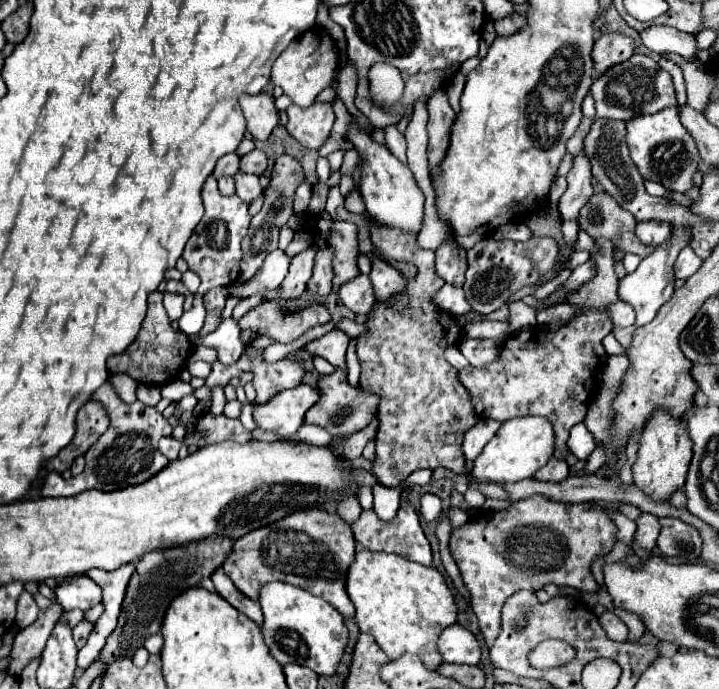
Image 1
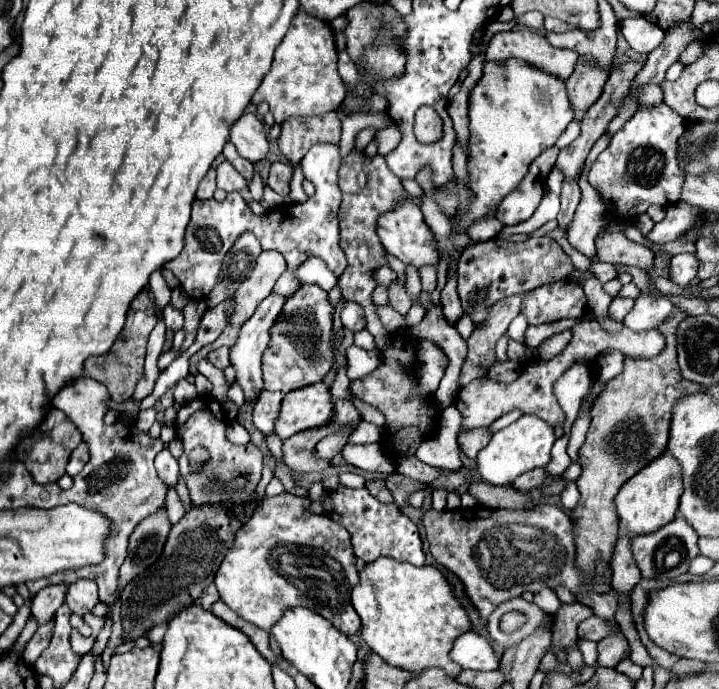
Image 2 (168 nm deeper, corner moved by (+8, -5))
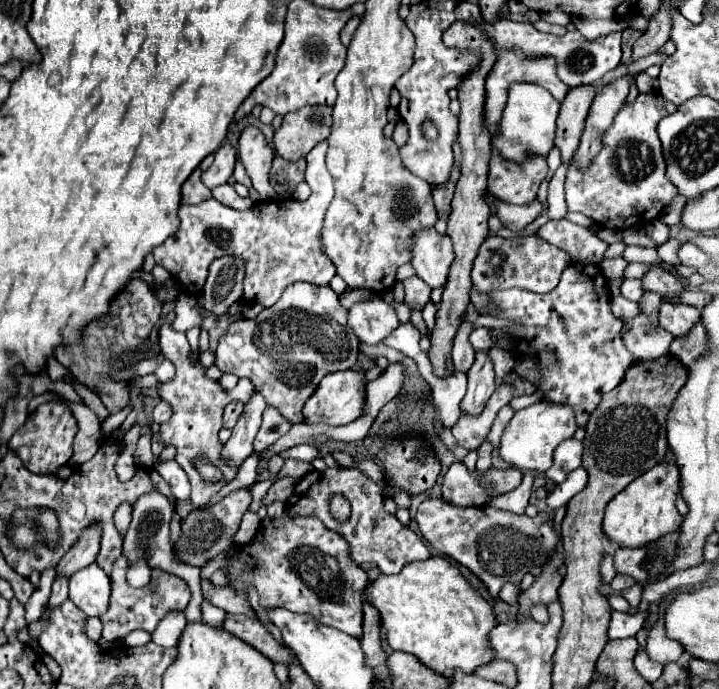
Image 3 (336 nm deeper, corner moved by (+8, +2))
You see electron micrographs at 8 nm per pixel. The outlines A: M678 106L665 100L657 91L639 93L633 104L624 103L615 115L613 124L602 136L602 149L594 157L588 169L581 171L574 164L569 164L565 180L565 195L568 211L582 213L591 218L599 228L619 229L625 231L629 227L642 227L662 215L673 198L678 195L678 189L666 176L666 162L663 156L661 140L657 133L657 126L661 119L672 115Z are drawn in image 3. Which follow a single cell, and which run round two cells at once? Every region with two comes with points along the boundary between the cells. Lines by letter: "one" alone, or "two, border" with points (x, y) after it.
A: one

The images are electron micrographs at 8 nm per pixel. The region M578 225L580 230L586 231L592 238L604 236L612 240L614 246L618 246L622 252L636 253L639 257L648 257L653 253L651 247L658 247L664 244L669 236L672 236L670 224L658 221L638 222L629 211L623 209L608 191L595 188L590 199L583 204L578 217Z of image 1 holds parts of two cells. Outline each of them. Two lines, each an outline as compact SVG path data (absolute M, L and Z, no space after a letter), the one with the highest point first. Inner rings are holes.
M595 188L590 199L583 204L578 217L580 230L586 231L590 237L604 236L612 240L622 252L648 257L654 249L638 242L634 235L637 223L633 215L623 209L608 191L599 188Z
M638 222L634 235L642 246L656 248L659 244L664 244L669 236L672 236L672 230L670 230L670 224L665 222Z

